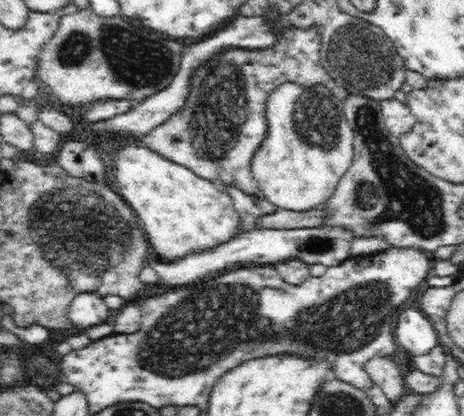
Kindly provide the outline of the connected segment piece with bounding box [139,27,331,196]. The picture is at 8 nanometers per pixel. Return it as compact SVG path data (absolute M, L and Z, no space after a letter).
M298 27L288 29L273 45L264 49L226 50L198 72L186 106L160 126L140 136L139 140L202 178L215 181L220 186L240 187L254 196L259 188L252 176L250 161L266 134L266 99L283 82L330 86L331 79L320 65L319 54L318 31Z

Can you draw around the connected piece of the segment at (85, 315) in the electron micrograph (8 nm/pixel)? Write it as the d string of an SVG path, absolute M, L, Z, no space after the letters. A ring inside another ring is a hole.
M81 293L68 305L65 320L70 327L88 329L110 322L110 309L95 293Z

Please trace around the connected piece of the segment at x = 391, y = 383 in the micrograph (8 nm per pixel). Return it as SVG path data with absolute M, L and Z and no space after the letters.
M377 356L364 363L370 378L386 393L389 399L398 400L405 394L404 376L393 356Z

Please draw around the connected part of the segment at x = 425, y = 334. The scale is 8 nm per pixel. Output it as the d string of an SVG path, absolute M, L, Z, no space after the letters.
M404 308L399 313L394 336L400 350L408 352L409 355L426 354L428 350L438 345L434 325L422 311Z

